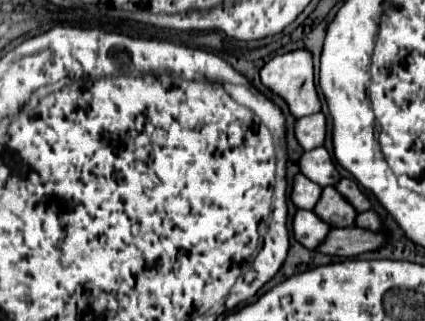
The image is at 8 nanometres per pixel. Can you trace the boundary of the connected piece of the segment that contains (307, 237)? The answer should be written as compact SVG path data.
M297 210L295 218L293 218L293 234L309 250L319 248L325 242L329 230L331 230L331 226L327 222L323 222L315 212Z

